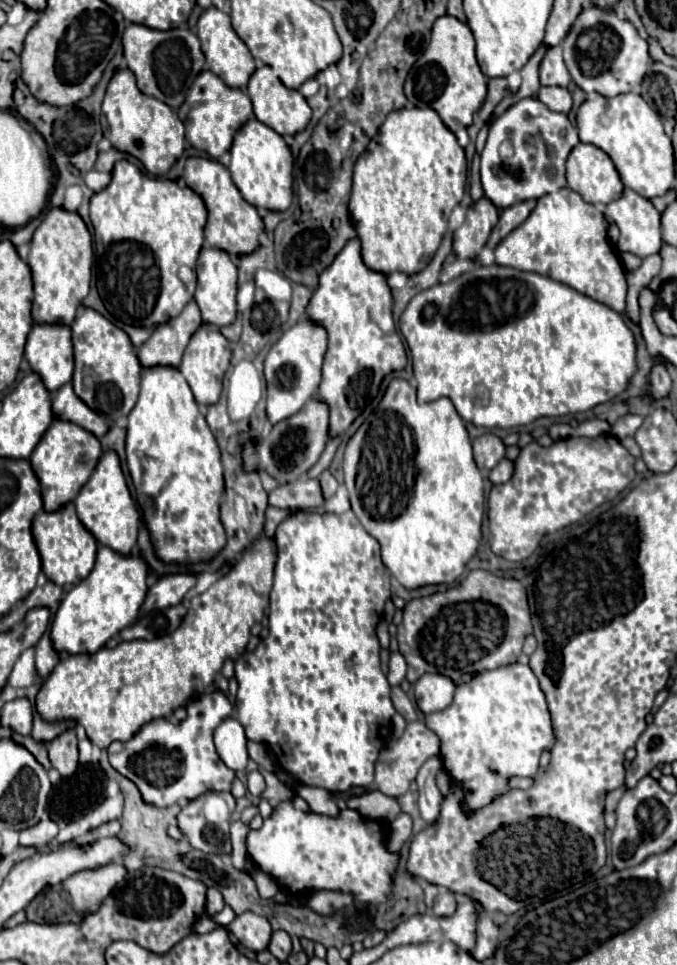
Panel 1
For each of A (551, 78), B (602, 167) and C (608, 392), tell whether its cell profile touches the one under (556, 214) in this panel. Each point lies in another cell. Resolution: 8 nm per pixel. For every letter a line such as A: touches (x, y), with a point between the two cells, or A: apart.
A: apart
B: touches (583, 197)
C: touches (564, 283)

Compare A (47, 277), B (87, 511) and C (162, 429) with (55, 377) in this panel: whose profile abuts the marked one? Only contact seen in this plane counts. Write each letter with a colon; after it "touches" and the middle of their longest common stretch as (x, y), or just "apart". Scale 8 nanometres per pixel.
A: touches (51, 323)
B: apart
C: apart

